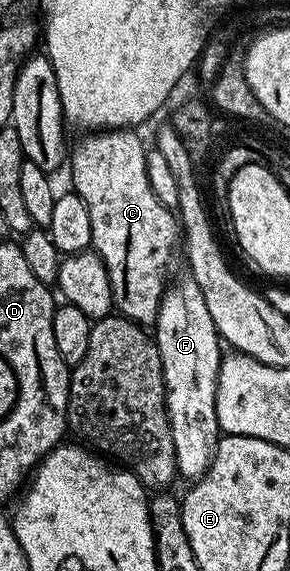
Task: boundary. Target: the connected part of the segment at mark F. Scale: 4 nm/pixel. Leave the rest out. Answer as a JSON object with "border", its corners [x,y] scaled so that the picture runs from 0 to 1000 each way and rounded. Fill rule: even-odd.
{"border":[[[662,485],[634,487],[600,487],[572,501],[569,517],[555,524],[555,539],[541,543],[534,599],[562,639],[569,708],[590,744],[590,772],[603,772],[610,828],[628,841],[638,837],[652,839],[648,842],[676,842],[728,814],[752,767],[766,760],[741,723],[741,688],[748,662],[762,651],[769,595],[748,585],[741,562],[728,562],[728,548],[714,548],[714,527],[700,527],[700,513],[686,513],[686,499],[672,499]]]}

